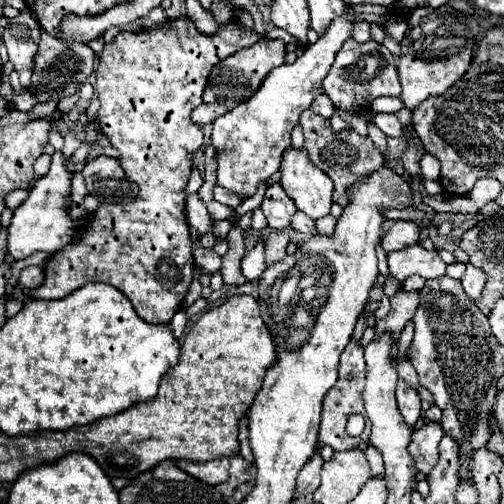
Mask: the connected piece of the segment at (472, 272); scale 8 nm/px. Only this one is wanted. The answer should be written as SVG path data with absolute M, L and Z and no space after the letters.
M466 263L466 273L464 273L464 277L462 277L462 287L464 287L464 291L468 293L468 297L470 297L472 301L480 301L484 283L486 283L484 271L472 267L470 263Z

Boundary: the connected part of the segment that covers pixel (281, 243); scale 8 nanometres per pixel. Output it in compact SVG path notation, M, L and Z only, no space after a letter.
M270 233L264 241L266 241L266 265L268 267L286 257L286 245L290 241L286 233Z

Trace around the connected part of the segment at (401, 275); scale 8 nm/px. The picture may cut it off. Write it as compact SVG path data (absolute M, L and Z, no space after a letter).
M410 245L404 251L388 253L388 271L396 281L404 281L412 275L424 279L434 279L444 275L444 261L438 257L436 249L426 251L422 245Z

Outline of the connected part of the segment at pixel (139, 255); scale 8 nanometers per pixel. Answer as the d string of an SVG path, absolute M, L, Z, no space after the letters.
M178 17L166 19L160 27L148 31L118 33L114 43L104 47L96 71L96 93L100 99L96 123L108 137L110 145L118 149L118 161L122 163L124 173L138 183L140 195L134 203L124 205L122 209L118 209L118 205L114 209L114 205L102 203L92 215L88 215L84 225L76 231L78 239L72 239L64 249L60 249L60 253L50 255L44 265L44 285L30 289L30 299L58 299L90 281L102 281L122 291L144 321L168 323L172 319L172 315L182 307L182 299L194 279L192 239L184 209L184 185L192 171L194 153L202 147L202 129L192 123L190 113L202 103L202 91L212 67L232 53L254 45L256 39L260 39L260 35L254 29L234 19L214 35L204 35L196 29L192 19Z

